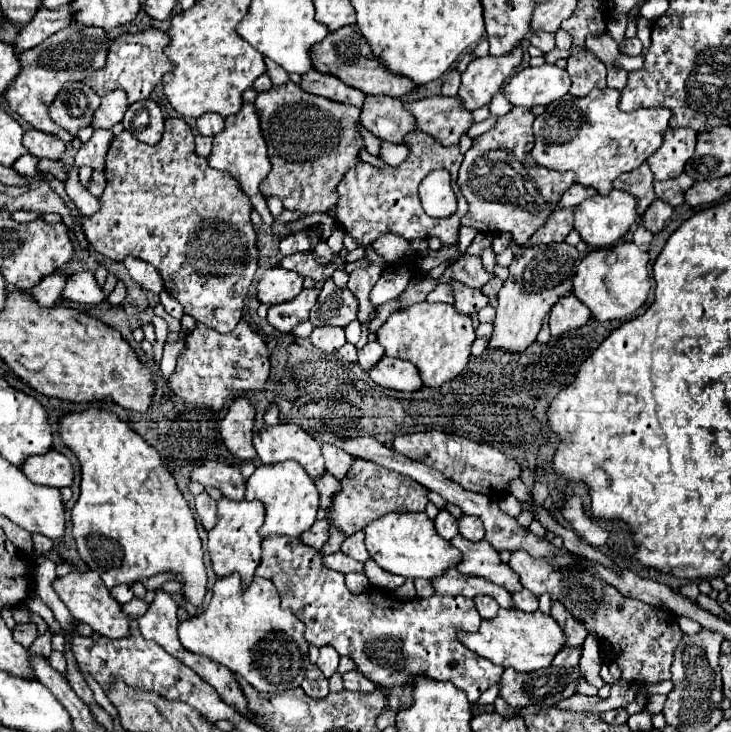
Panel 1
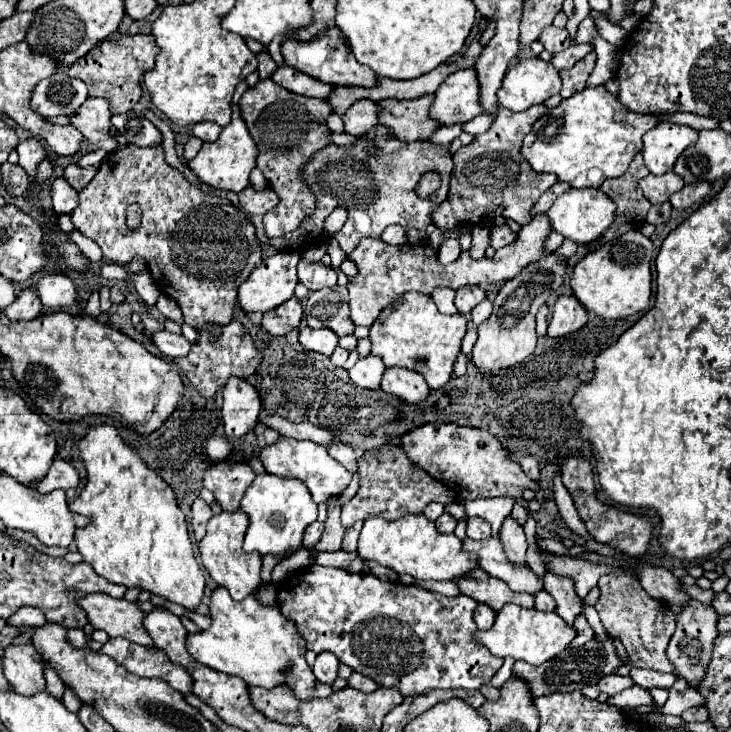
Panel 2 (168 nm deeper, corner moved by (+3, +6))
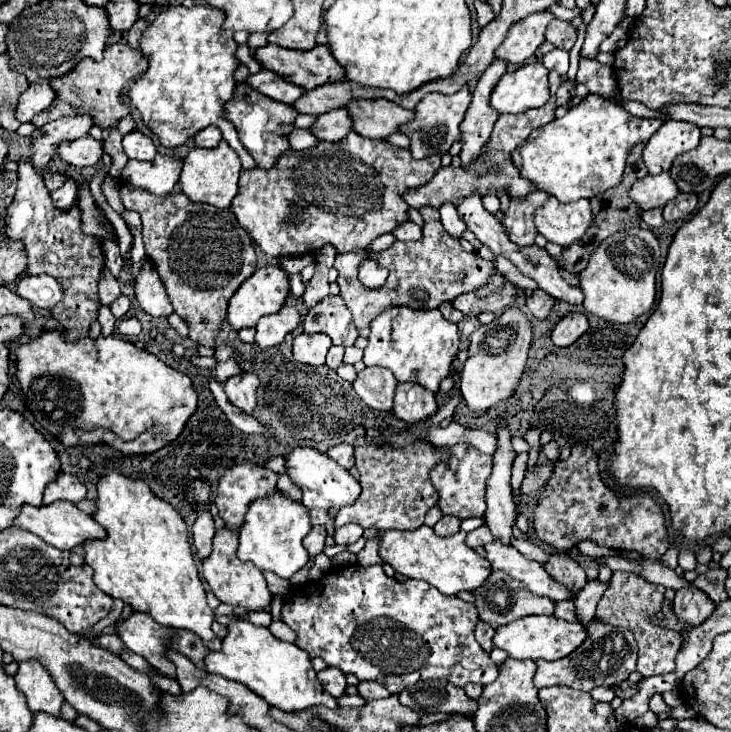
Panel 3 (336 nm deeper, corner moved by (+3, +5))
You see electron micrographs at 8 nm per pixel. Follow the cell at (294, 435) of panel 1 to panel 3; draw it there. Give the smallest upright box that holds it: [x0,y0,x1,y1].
[286,447,362,509]

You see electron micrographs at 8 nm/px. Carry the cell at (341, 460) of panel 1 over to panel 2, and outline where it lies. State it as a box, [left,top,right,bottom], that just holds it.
[328,444,356,474]

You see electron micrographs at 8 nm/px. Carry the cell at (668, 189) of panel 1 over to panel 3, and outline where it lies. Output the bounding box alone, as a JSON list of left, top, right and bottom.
[628,173,678,211]

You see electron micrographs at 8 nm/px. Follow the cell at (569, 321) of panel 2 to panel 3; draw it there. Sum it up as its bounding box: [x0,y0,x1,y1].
[552,313,588,347]

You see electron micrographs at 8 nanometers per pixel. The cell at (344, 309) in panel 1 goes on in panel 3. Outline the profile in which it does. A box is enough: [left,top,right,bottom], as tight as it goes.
[302,297,358,345]

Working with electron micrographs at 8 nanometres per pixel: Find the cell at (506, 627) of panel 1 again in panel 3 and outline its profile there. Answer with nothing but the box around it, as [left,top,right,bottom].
[494,615,588,659]

